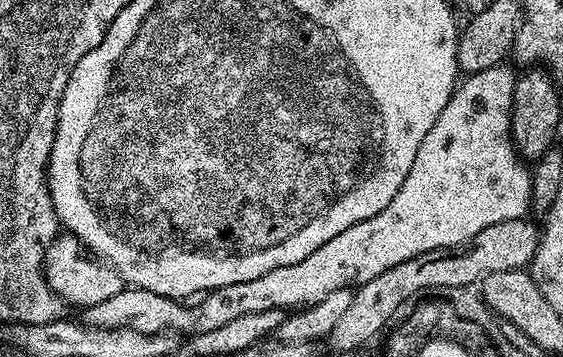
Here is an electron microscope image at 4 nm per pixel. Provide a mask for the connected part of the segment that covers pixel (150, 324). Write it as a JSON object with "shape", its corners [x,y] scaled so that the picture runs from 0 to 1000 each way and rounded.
{"shape":[[[897,179],[872,185],[872,196],[831,204],[805,249],[805,272],[798,277],[794,297],[787,297],[787,319],[780,319],[780,331],[773,331],[773,353],[766,353],[766,364],[758,364],[758,387],[751,387],[750,403],[744,406],[744,431],[737,431],[737,454],[730,459],[730,476],[723,482],[723,499],[716,504],[716,521],[709,527],[709,543],[702,543],[702,555],[694,555],[694,566],[687,577],[680,577],[680,588],[673,588],[673,599],[666,599],[666,611],[652,611],[631,633],[616,633],[616,644],[609,644],[609,655],[595,655],[595,667],[588,667],[588,678],[567,689],[567,700],[560,700],[560,711],[545,711],[545,723],[538,723],[538,734],[524,734],[524,745],[496,745],[496,756],[474,756],[474,768],[467,768],[467,779],[446,779],[446,790],[417,790],[417,801],[389,801],[380,807],[377,818],[362,821],[348,846],[323,846],[320,838],[304,829],[275,824],[268,812],[222,801],[215,810],[215,818],[199,826],[197,835],[176,849],[176,854],[149,866],[149,905],[172,919],[222,916],[226,924],[250,927],[261,938],[281,938],[286,930],[313,936],[336,930],[334,936],[348,936],[368,924],[389,924],[389,913],[412,902],[416,891],[432,891],[432,880],[460,880],[465,868],[488,868],[490,863],[501,868],[545,863],[551,852],[581,835],[581,824],[588,824],[595,812],[627,807],[629,801],[659,790],[659,779],[673,779],[673,768],[680,768],[680,756],[694,756],[702,745],[709,745],[709,734],[723,734],[723,723],[737,723],[744,711],[758,711],[774,695],[815,689],[822,678],[844,667],[844,655],[851,655],[851,644],[865,644],[865,633],[879,633],[879,622],[908,622],[909,616],[938,608],[947,569],[943,471],[934,451],[925,445],[924,426],[918,423],[917,409],[911,403],[911,266],[915,263],[917,227],[915,202],[909,202],[904,185]]]}

